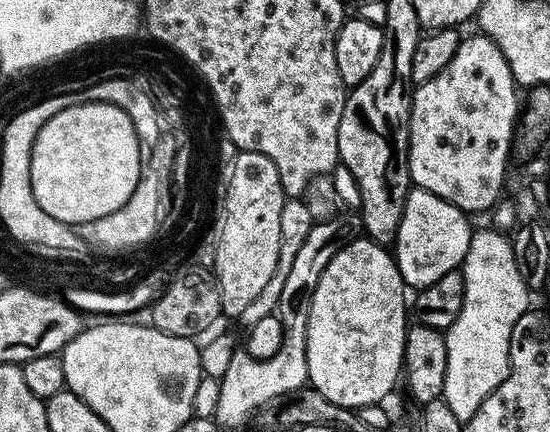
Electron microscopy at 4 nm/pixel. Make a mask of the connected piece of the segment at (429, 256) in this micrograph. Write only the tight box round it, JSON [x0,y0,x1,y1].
[393,189,473,288]

